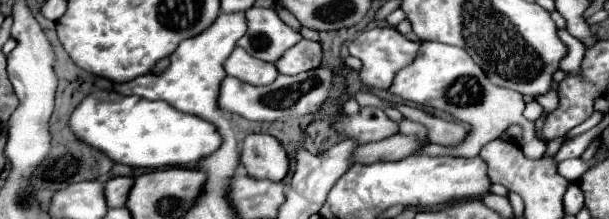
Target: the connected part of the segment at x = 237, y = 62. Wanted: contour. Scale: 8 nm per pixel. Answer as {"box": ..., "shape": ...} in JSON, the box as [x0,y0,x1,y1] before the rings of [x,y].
{"box":[223,46,279,86],"shape":[[[239,46],[231,52],[231,56],[223,64],[223,68],[225,68],[227,76],[235,76],[235,78],[239,78],[243,82],[249,82],[249,84],[255,84],[255,86],[271,84],[279,74],[275,64],[253,58]]]}

